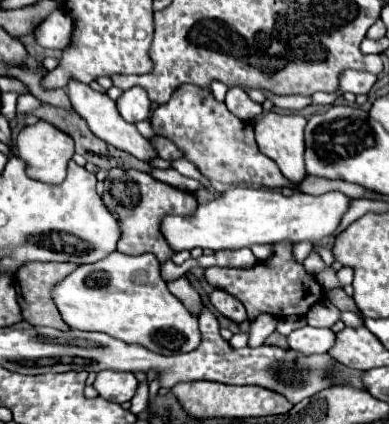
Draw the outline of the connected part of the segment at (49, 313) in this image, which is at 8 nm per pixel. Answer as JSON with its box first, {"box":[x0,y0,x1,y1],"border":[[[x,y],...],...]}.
{"box":[16,262,78,332],"border":[[[34,262],[18,270],[16,276],[28,276],[28,280],[16,278],[24,322],[32,326],[52,326],[52,328],[68,332],[68,324],[64,324],[60,310],[56,308],[56,302],[52,300],[52,288],[76,268],[78,268],[76,264]]]}

